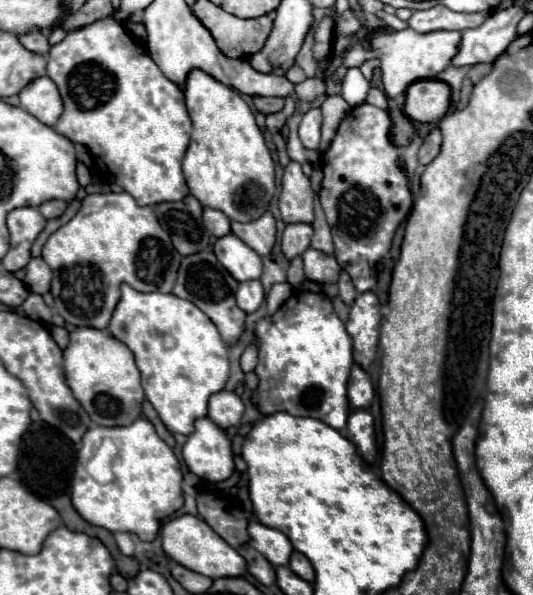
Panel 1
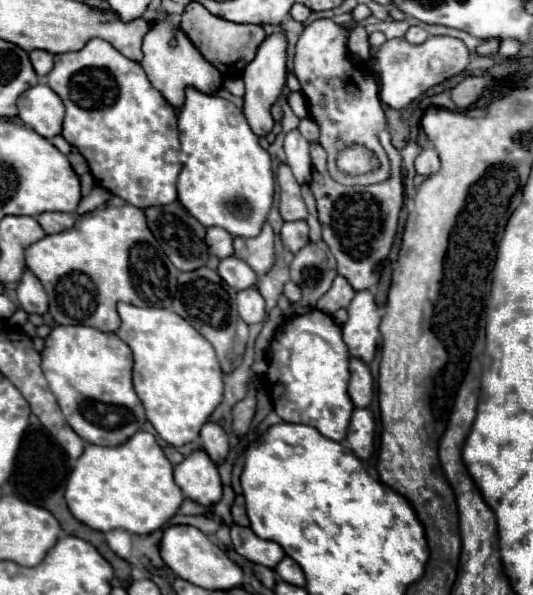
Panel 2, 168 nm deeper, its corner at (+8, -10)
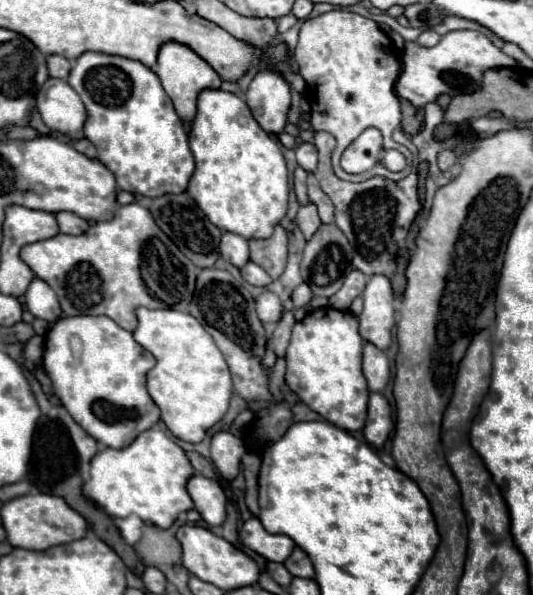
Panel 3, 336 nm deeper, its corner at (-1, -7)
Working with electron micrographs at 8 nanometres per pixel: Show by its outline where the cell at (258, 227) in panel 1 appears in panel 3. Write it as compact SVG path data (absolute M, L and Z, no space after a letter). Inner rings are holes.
M277 225L269 239L251 239L251 261L277 279L287 265L287 231Z

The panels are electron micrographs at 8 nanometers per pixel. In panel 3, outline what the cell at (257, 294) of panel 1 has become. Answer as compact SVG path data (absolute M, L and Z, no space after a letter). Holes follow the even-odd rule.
M271 291L261 293L255 299L255 303L257 303L257 315L259 315L259 319L263 323L269 323L269 321L271 323L277 323L281 319L283 305L281 305L281 301L279 301L279 297L275 293L271 293Z

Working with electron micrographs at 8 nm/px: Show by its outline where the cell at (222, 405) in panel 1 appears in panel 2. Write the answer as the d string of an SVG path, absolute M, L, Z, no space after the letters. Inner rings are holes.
M208 420L200 430L200 438L202 438L202 446L208 452L208 456L216 464L224 462L224 458L228 454L228 448L230 448L228 446L228 432L220 424Z

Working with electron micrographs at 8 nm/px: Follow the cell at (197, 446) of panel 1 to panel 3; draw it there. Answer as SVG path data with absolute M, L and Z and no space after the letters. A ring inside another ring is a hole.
M193 475L187 483L187 491L209 527L221 527L225 521L225 493L221 485L203 475Z

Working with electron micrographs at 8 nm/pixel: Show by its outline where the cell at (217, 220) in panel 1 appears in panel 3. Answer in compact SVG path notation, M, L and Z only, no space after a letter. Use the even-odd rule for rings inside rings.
M223 233L219 253L227 263L239 269L243 267L243 263L249 263L249 245L247 245L247 239L243 239L241 235Z

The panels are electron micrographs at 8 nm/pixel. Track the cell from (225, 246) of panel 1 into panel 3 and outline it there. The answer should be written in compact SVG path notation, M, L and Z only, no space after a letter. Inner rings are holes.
M249 261L243 269L241 269L241 275L243 275L243 279L247 281L247 283L251 283L251 285L257 285L257 287L267 287L273 279L257 265L257 263L253 263L253 261Z

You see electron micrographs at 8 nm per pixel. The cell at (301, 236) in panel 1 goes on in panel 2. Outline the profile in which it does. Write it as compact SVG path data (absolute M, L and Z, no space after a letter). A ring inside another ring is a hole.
M298 220L298 222L286 222L282 226L282 232L280 232L280 238L284 242L284 246L296 254L298 250L302 250L302 246L306 246L308 242L308 224L304 220Z

